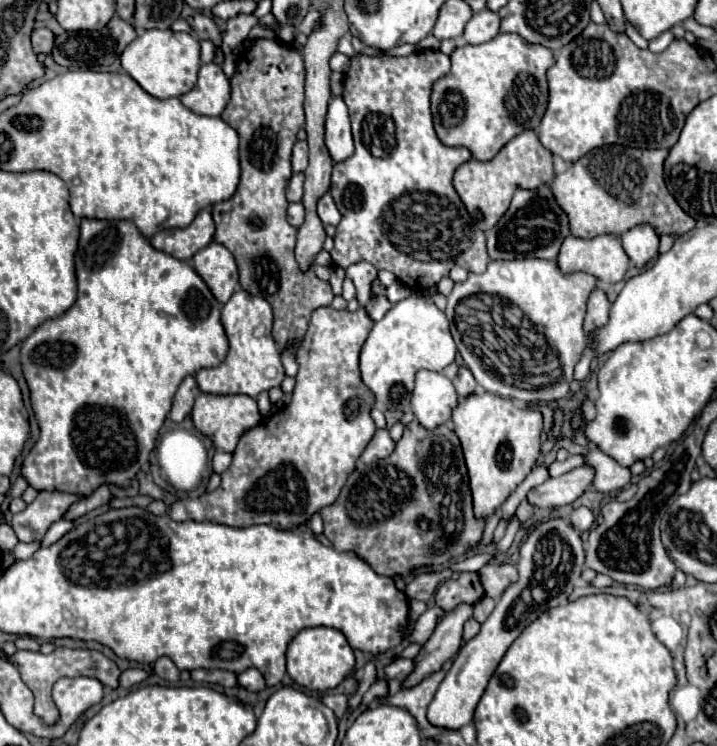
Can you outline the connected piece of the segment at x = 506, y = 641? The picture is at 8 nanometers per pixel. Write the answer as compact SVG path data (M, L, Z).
M565 520L541 522L529 534L529 538L521 546L521 558L517 562L519 580L503 592L491 616L481 624L481 632L459 650L451 670L439 684L433 702L427 710L427 720L433 726L441 726L445 730L461 730L463 726L473 722L475 706L483 696L487 682L499 666L501 658L505 656L507 648L525 630L525 626L529 626L543 610L567 602L569 594L575 588L575 582L581 576L583 564L585 550L581 534L575 532Z

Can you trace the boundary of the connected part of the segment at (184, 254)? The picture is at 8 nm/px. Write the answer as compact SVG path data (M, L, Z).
M201 210L187 228L159 232L151 236L149 242L153 248L163 250L175 256L177 260L191 260L195 252L211 244L213 234L215 234L215 224L213 224L211 214L207 210Z

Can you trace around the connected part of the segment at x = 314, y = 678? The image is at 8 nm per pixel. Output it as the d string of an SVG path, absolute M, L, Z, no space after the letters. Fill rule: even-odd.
M305 628L287 646L287 674L291 680L307 690L323 692L335 688L355 666L355 656L345 636L335 628Z

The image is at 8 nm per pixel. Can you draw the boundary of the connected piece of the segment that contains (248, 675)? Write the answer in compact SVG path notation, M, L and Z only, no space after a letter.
M249 668L241 674L237 674L237 678L239 678L239 686L243 686L249 692L261 692L267 688L265 678L261 676L261 672L257 668Z

